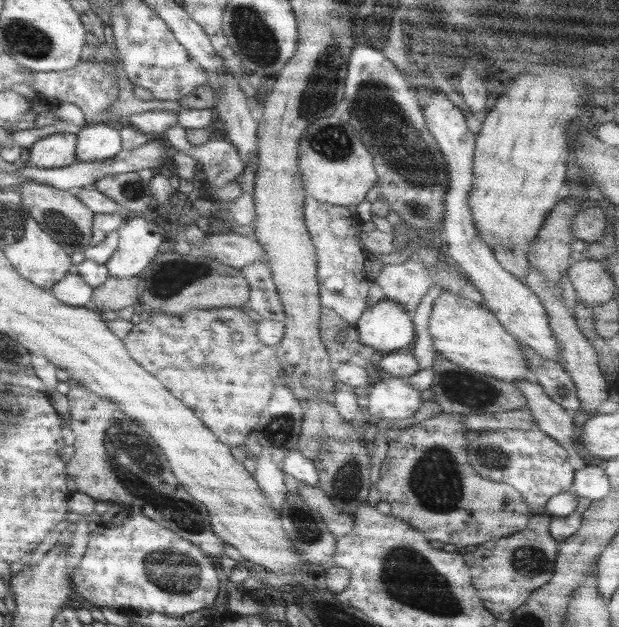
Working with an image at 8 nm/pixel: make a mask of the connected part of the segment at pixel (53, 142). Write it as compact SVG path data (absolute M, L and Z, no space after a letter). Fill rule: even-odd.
M57 133L31 146L28 165L41 169L60 169L77 162L75 134Z

